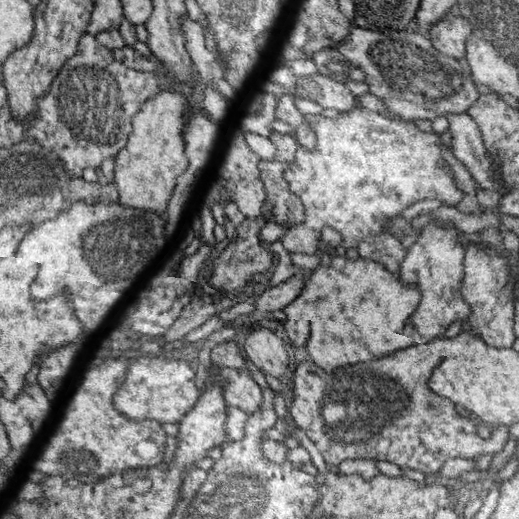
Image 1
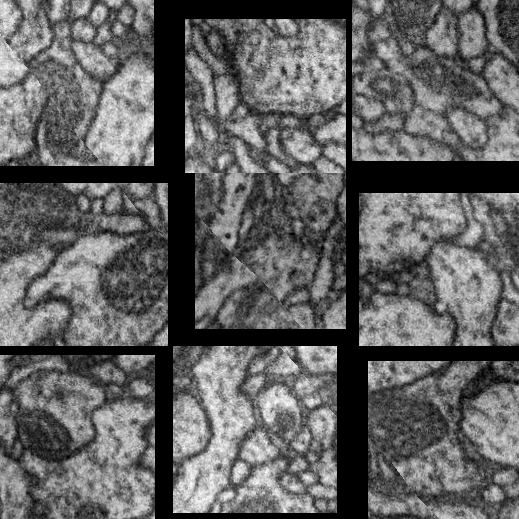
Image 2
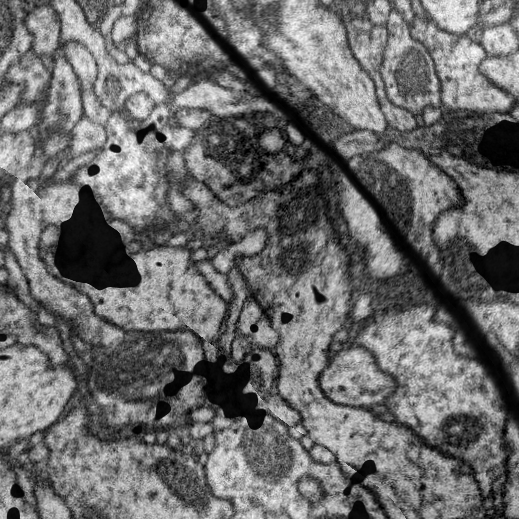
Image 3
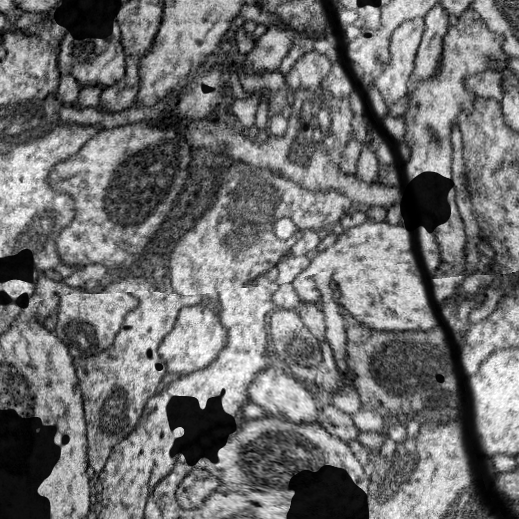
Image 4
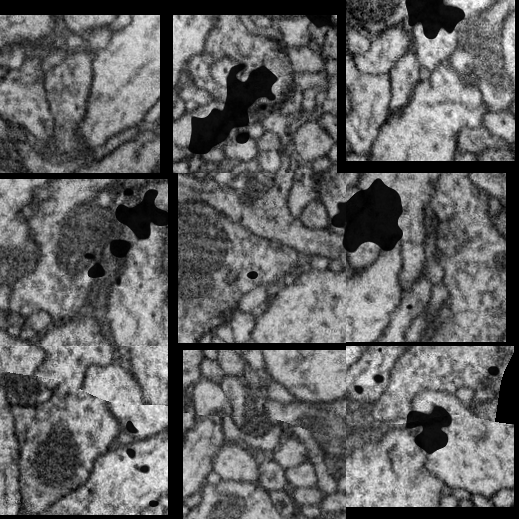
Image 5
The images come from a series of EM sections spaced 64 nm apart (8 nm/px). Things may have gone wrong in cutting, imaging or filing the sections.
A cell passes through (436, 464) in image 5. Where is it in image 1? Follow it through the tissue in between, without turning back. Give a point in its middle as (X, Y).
(500, 387)

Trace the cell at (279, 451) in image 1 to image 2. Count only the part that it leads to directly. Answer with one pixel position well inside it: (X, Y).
(290, 483)

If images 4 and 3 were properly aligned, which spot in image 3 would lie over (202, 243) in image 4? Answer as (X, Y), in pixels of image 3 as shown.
(329, 263)

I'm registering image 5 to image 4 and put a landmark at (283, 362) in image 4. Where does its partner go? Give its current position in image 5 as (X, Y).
(238, 432)

